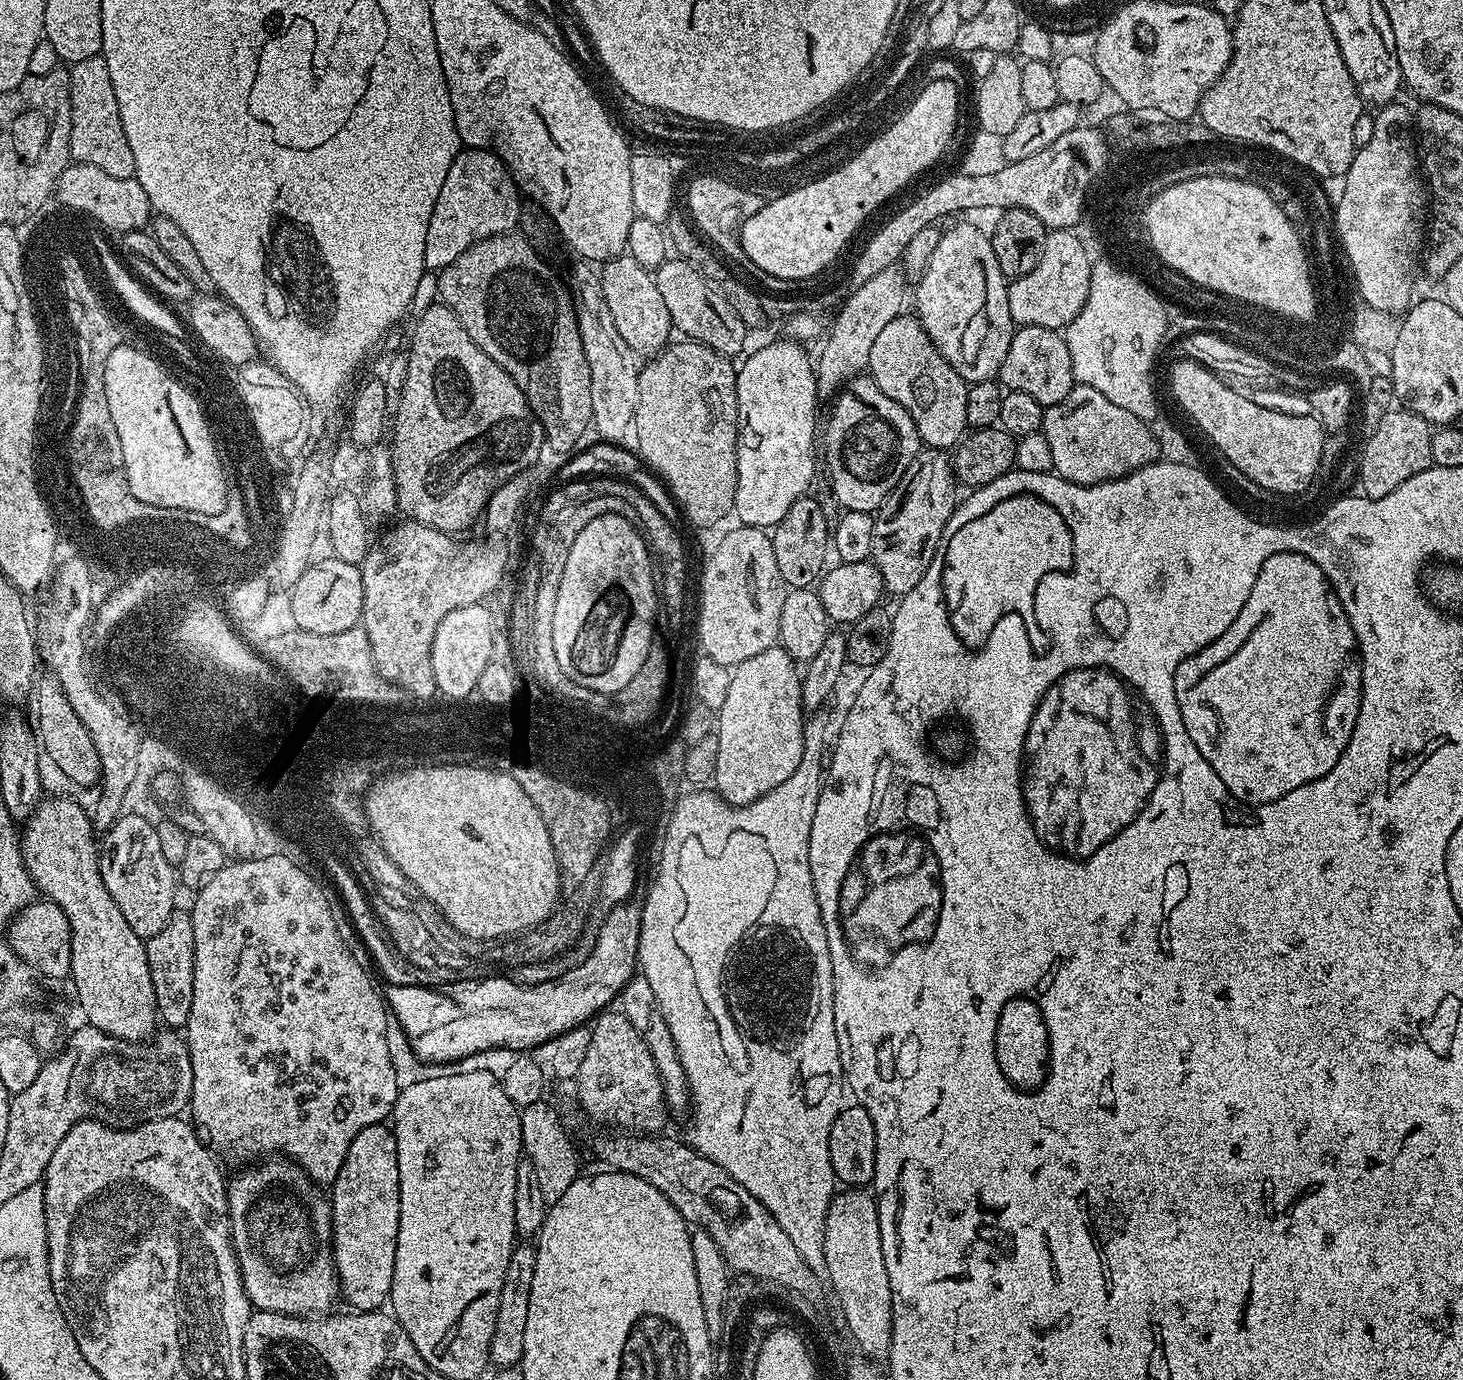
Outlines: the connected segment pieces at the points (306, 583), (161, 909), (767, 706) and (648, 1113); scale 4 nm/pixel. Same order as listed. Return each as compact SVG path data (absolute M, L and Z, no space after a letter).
M337 558L320 560L305 567L301 577L291 588L286 600L286 608L292 611L291 623L302 631L312 634L338 634L350 630L361 623L362 578L357 565Z
M121 814L112 828L103 833L99 853L102 882L106 882L110 898L114 898L118 910L122 910L122 918L126 918L130 930L147 942L166 926L177 907L178 872L162 854L156 824L144 816Z
M779 646L762 650L762 654L754 654L754 658L746 658L746 662L735 665L731 673L730 690L726 693L726 702L718 709L714 735L718 740L717 767L722 798L727 804L739 806L762 798L774 790L774 786L782 786L782 782L798 770L804 753L806 709L800 699L802 676L797 661Z
M619 1010L599 1013L591 1030L586 1058L582 1058L582 1066L578 1066L574 1081L576 1096L585 1114L596 1124L613 1124L616 1130L627 1130L632 1134L659 1133L664 1119L670 1116L670 1109L664 1101L654 1058L642 1035Z

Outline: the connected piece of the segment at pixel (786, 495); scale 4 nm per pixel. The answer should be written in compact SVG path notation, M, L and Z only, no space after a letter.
M783 338L760 348L748 361L739 365L736 374L738 418L736 419L736 445L738 446L737 492L734 516L741 525L771 530L786 510L794 506L809 491L812 475L818 468L818 424L816 428L816 370L814 360L804 353L805 345Z

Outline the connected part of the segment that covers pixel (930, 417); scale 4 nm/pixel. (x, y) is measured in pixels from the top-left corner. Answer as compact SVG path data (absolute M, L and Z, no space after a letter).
M901 314L893 318L892 322L886 324L879 332L878 338L874 338L874 344L870 347L870 356L867 371L886 394L886 398L894 398L914 418L914 426L920 435L921 445L941 450L955 449L956 445L964 439L968 423L966 422L966 394L970 384L964 380L942 358L942 354L932 344L932 339L924 333L924 328L919 320L912 314Z

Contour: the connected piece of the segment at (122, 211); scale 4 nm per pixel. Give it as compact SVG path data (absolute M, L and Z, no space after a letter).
M69 163L58 178L57 190L59 197L77 210L84 211L90 218L96 218L98 224L109 233L123 234L147 229L154 216L150 198L146 198L146 190L142 190L135 178L113 178L94 166Z

